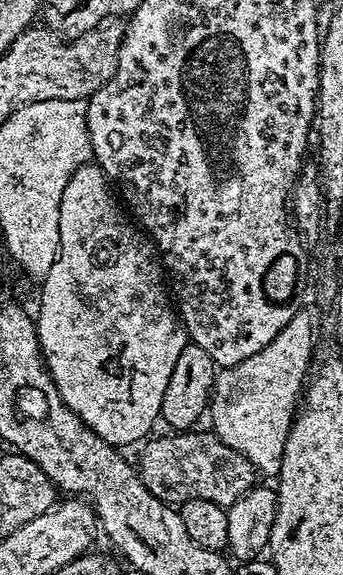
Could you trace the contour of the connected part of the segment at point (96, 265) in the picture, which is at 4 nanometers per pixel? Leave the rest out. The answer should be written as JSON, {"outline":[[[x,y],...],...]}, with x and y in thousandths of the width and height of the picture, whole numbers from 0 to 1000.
{"outline":[[[277,285],[230,289],[216,306],[204,306],[204,320],[192,320],[192,334],[181,334],[169,403],[175,405],[175,442],[157,452],[140,478],[122,485],[120,497],[128,499],[117,504],[117,541],[102,541],[99,546],[105,583],[117,593],[117,610],[128,614],[128,633],[152,649],[152,659],[181,696],[216,718],[233,722],[236,730],[257,739],[257,746],[341,779],[364,779],[362,776],[379,774],[382,769],[417,770],[446,753],[440,751],[443,739],[466,727],[472,689],[484,682],[484,668],[496,668],[496,647],[507,647],[507,633],[519,633],[519,617],[531,614],[531,605],[554,600],[548,576],[536,572],[536,562],[525,558],[516,541],[499,530],[487,532],[487,525],[496,525],[496,511],[481,497],[484,471],[455,424],[376,377],[364,360],[344,350],[315,310],[297,299],[297,292]]]}

